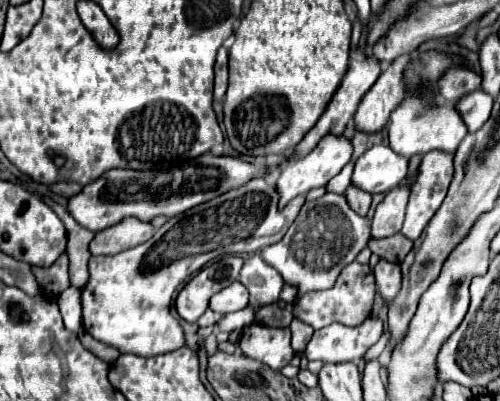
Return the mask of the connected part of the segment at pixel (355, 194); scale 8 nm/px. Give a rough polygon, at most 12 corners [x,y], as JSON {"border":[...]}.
{"border":[[349,186],[345,198],[349,206],[367,216],[371,196],[359,188]]}

